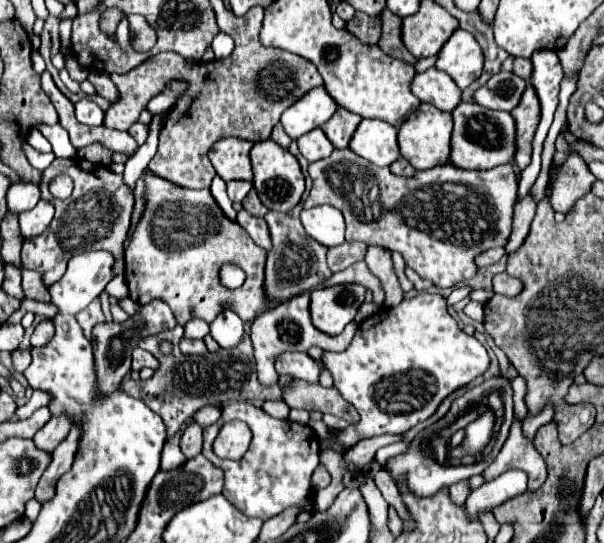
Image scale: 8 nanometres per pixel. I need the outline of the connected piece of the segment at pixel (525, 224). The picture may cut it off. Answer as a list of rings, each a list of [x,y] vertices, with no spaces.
[[[529,191],[515,205],[515,213],[513,213],[513,233],[511,233],[509,243],[505,245],[505,251],[507,253],[513,253],[513,251],[517,251],[523,245],[523,241],[525,241],[525,237],[529,233],[529,225],[533,221],[533,215],[535,215],[535,201],[533,201],[533,195]]]

